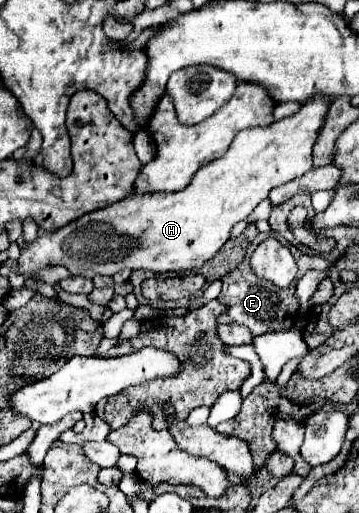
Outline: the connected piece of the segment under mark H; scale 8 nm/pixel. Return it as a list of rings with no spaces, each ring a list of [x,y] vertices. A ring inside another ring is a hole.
[[[315,97],[303,103],[295,117],[237,133],[229,151],[199,169],[193,181],[181,191],[155,195],[133,193],[31,243],[25,241],[17,259],[17,273],[37,273],[43,267],[63,265],[71,275],[93,279],[95,275],[113,277],[121,269],[181,273],[201,267],[223,247],[231,227],[247,219],[269,197],[271,189],[313,169],[311,149],[329,105],[331,101],[327,97]]]

